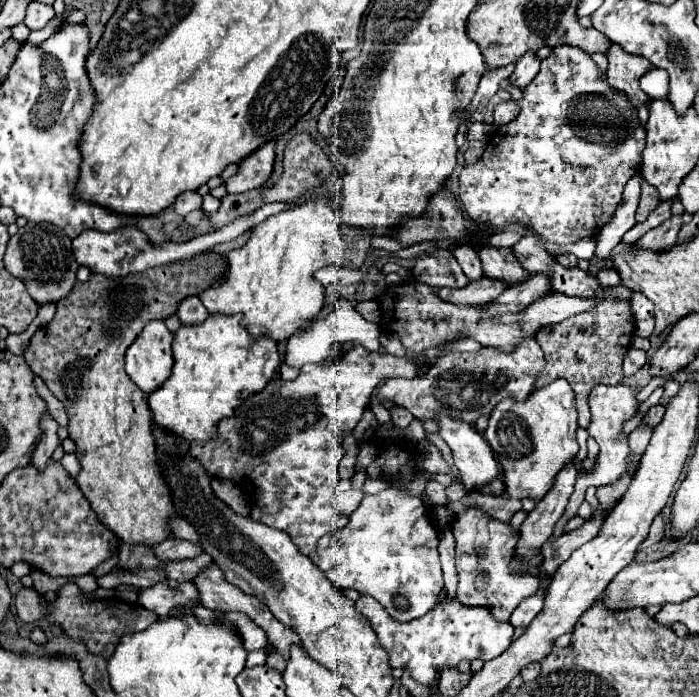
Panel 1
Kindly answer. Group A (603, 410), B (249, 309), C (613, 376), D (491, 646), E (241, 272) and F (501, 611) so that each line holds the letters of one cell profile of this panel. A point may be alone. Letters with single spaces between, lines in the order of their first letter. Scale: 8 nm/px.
A
B E
C
D
F

